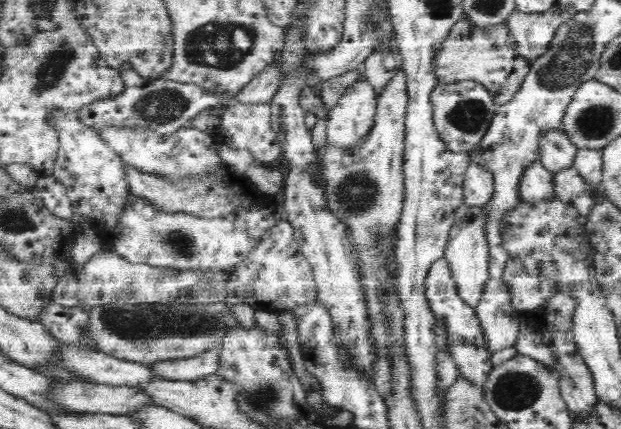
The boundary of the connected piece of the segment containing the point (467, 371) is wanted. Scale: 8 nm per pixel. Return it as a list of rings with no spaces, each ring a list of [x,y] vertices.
[[[452,339],[451,351],[460,366],[462,378],[469,383],[484,389],[492,371],[491,353],[488,349],[478,349],[476,346],[466,345]]]

